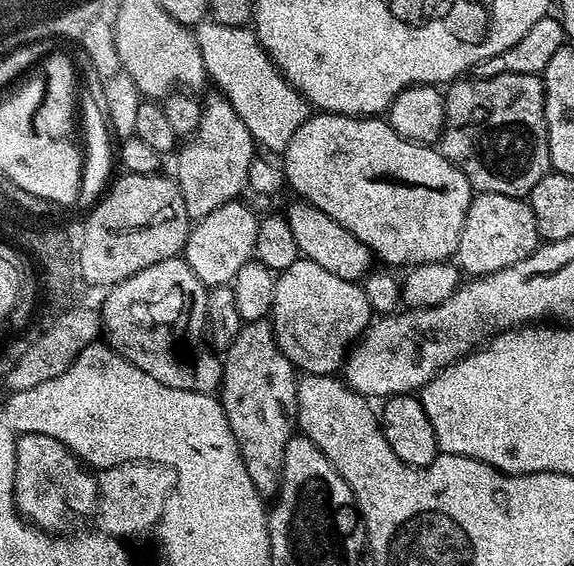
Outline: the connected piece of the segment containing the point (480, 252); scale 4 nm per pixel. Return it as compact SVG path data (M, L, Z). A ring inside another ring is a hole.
M476 193L462 223L455 260L465 274L484 277L526 259L540 244L534 211L527 200L497 193Z

